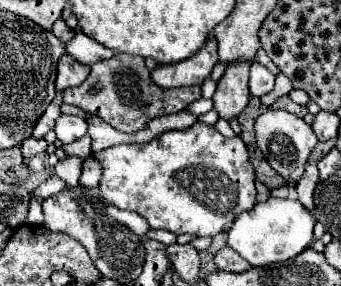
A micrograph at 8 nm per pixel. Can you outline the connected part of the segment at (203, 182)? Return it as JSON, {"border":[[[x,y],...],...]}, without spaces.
{"border":[[[193,124],[187,130],[173,130],[153,138],[149,144],[125,144],[107,148],[95,158],[103,166],[103,178],[99,182],[101,198],[117,208],[133,210],[147,218],[153,230],[171,230],[175,234],[215,236],[231,228],[233,220],[255,206],[255,172],[249,162],[247,148],[239,136],[225,138],[213,126]]]}

